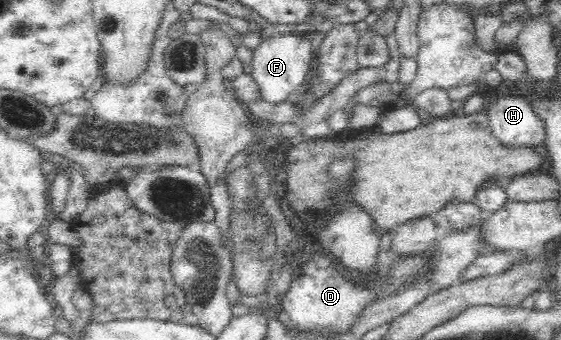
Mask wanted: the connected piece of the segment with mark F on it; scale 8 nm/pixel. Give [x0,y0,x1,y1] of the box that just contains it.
[251,30,317,103]

